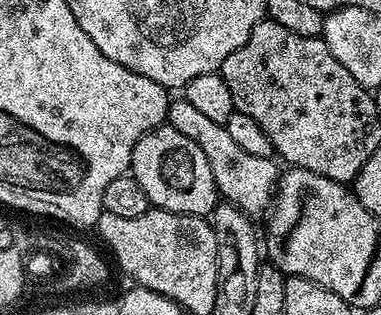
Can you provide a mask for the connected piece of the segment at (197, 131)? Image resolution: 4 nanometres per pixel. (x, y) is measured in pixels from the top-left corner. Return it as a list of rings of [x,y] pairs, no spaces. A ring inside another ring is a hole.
[[[179,97],[177,100],[174,98],[168,104],[167,123],[181,132],[181,135],[185,135],[187,139],[192,139],[204,152],[213,173],[216,192],[226,202],[245,210],[250,217],[258,217],[257,215],[263,211],[265,213],[272,206],[279,182],[279,170],[277,171],[272,158],[249,155],[230,138],[226,126],[206,118],[185,97]]]

